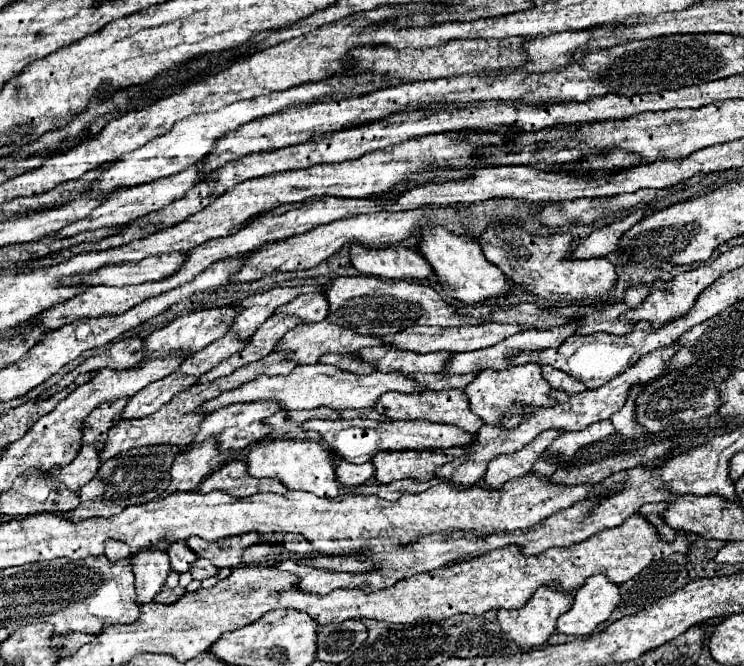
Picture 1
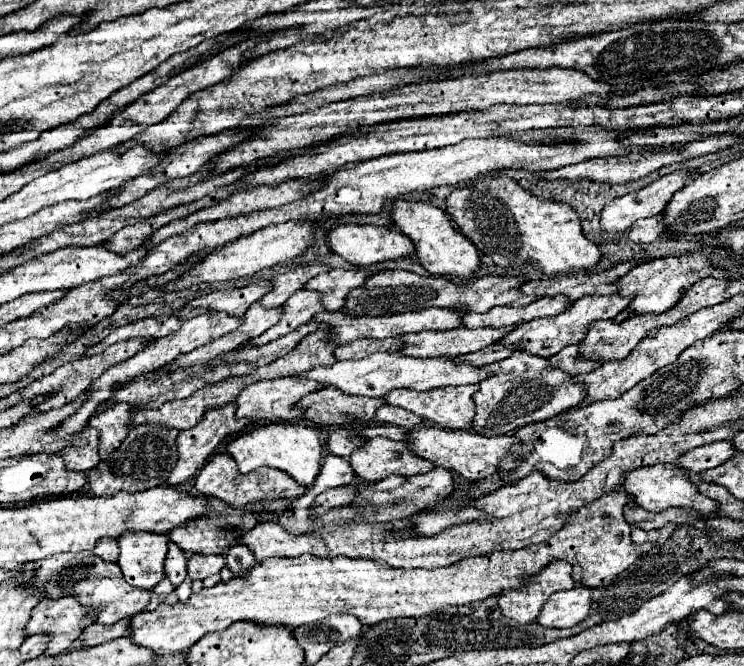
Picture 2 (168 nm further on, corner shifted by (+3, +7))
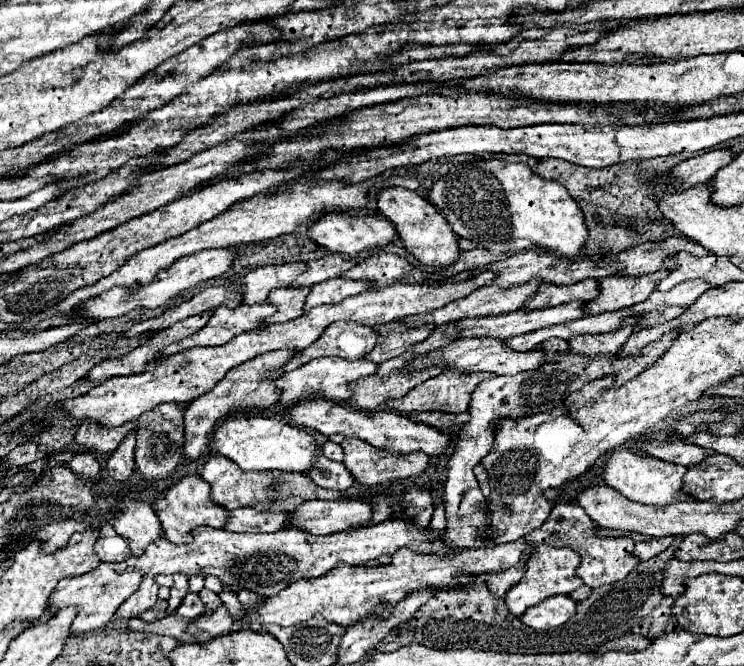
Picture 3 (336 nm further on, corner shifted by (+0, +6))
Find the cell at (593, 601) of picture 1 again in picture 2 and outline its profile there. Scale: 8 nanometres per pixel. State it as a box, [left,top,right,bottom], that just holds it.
[537,586,591,628]

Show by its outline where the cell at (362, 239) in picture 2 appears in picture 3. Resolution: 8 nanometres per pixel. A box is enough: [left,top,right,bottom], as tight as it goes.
[308,213,396,259]

